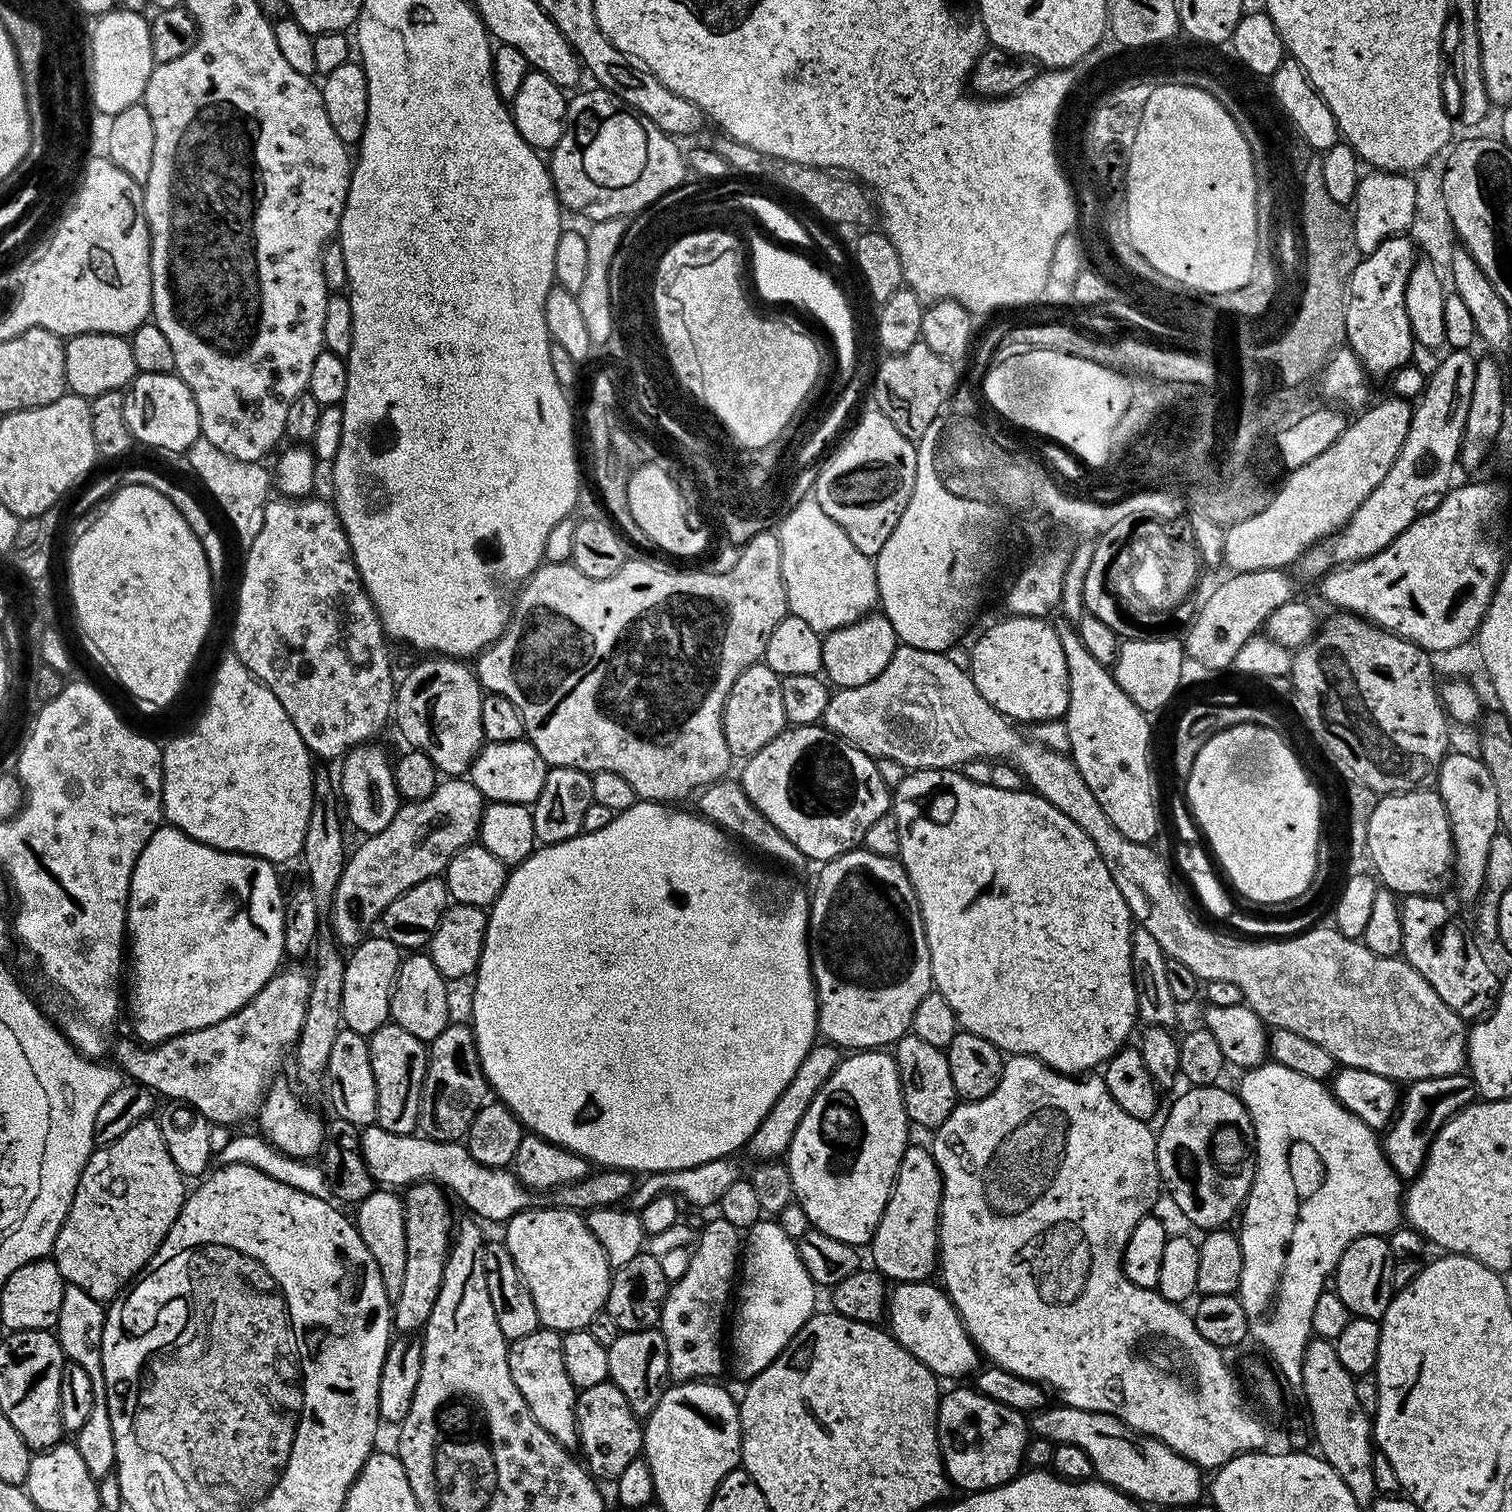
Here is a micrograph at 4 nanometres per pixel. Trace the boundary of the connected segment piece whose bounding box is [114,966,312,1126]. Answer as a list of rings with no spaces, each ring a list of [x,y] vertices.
[[[281,967],[280,971],[266,982],[266,986],[262,986],[262,990],[253,1000],[246,1002],[246,1006],[242,1006],[222,1022],[214,1022],[205,1028],[183,1032],[151,1046],[145,1046],[132,1038],[120,1040],[117,1044],[115,1041],[115,1067],[129,1081],[147,1088],[149,1092],[153,1094],[161,1092],[162,1095],[176,1100],[172,1102],[179,1102],[191,1108],[197,1116],[204,1117],[209,1125],[235,1126],[239,1120],[257,1115],[259,1106],[263,1103],[265,1090],[273,1081],[272,1075],[275,1074],[276,1067],[283,1062],[287,1052],[289,1055],[290,1049],[300,1036],[302,1018],[306,1018],[306,1002],[311,985],[307,971],[304,973],[300,968]]]

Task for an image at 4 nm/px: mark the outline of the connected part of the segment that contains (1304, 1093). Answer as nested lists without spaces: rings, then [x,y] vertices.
[[[1265,1062],[1259,1064],[1256,1068],[1247,1069],[1241,1076],[1244,1077],[1240,1080],[1238,1095],[1248,1112],[1250,1132],[1254,1137],[1254,1171],[1252,1185],[1248,1191],[1248,1199],[1245,1200],[1242,1215],[1239,1217],[1239,1220],[1241,1219],[1238,1235],[1242,1246],[1242,1282],[1240,1283],[1238,1295],[1242,1306],[1246,1310],[1251,1339],[1253,1341],[1256,1339],[1264,1347],[1265,1354],[1269,1356],[1267,1359],[1270,1361],[1271,1367],[1278,1373],[1279,1379],[1285,1385],[1288,1383],[1290,1387],[1296,1390],[1301,1387],[1303,1382],[1303,1356],[1306,1354],[1309,1341],[1313,1339],[1314,1302],[1318,1302],[1320,1295],[1325,1292],[1327,1284],[1324,1283],[1327,1280],[1329,1283],[1330,1277],[1335,1273],[1338,1262],[1342,1258],[1346,1246],[1350,1246],[1350,1242],[1354,1242],[1363,1236],[1391,1234],[1401,1227],[1402,1186],[1400,1188],[1400,1183],[1402,1183],[1402,1180],[1385,1159],[1381,1145],[1378,1143],[1377,1138],[1376,1140],[1374,1138],[1373,1129],[1360,1121],[1352,1112],[1346,1111],[1336,1101],[1336,1097],[1332,1095],[1331,1091],[1328,1091],[1319,1081],[1311,1080],[1302,1074],[1296,1073],[1295,1070],[1286,1070],[1286,1066],[1271,1062]]]

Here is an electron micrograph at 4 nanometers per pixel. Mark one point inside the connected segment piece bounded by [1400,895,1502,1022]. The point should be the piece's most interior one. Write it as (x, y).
(1434, 945)

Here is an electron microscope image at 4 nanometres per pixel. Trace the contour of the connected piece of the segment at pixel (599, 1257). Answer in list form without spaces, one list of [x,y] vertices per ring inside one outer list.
[[[533,1206],[525,1212],[512,1216],[503,1225],[502,1243],[508,1247],[514,1266],[524,1279],[524,1284],[530,1290],[530,1298],[534,1298],[534,1306],[538,1310],[538,1318],[545,1328],[553,1328],[561,1334],[587,1329],[590,1318],[598,1314],[608,1299],[608,1281],[610,1265],[602,1246],[594,1234],[590,1234],[588,1221],[581,1213],[547,1206]]]

